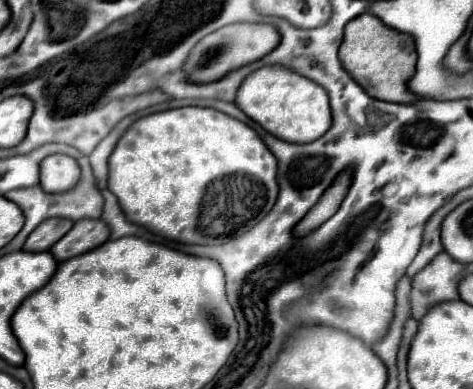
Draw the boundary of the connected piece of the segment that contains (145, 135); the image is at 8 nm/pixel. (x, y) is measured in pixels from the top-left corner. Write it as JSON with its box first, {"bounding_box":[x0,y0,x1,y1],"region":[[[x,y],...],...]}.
{"bounding_box":[109,107,279,245],"region":[[[179,107],[179,109],[167,109],[167,111],[159,111],[159,113],[151,113],[145,115],[141,119],[137,119],[135,123],[131,123],[131,127],[123,133],[123,137],[119,139],[117,147],[113,149],[111,157],[109,157],[109,191],[117,197],[119,207],[123,209],[125,217],[131,223],[149,227],[149,229],[157,229],[163,231],[165,235],[181,241],[181,243],[197,243],[197,245],[219,245],[219,243],[227,243],[229,239],[235,239],[239,235],[243,235],[245,231],[249,231],[253,225],[257,225],[275,205],[277,201],[277,193],[279,193],[279,185],[277,185],[277,159],[273,157],[273,153],[265,147],[265,143],[261,141],[261,137],[257,135],[255,129],[251,129],[249,125],[241,123],[239,119],[229,117],[227,113],[221,113],[217,109],[207,109],[207,107]]]}

